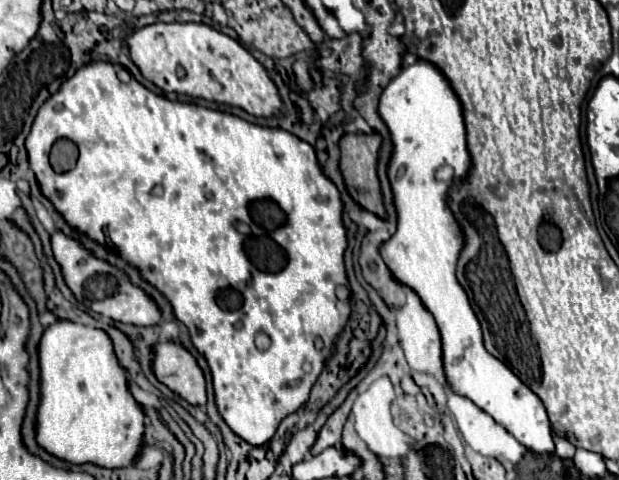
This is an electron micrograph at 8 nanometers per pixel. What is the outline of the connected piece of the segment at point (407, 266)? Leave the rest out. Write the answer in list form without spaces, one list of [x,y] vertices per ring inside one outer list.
[[[417,59],[385,87],[379,99],[379,115],[389,127],[395,145],[389,163],[389,179],[399,213],[397,233],[381,247],[387,267],[399,283],[411,287],[421,297],[423,305],[437,319],[447,381],[453,391],[471,399],[533,453],[553,453],[555,445],[541,399],[521,383],[505,363],[489,355],[483,345],[477,315],[455,277],[457,255],[461,253],[461,243],[465,243],[465,239],[461,239],[457,219],[453,219],[453,213],[445,203],[449,185],[437,181],[435,173],[439,167],[449,165],[455,171],[455,179],[461,181],[471,171],[461,99],[435,63]]]

